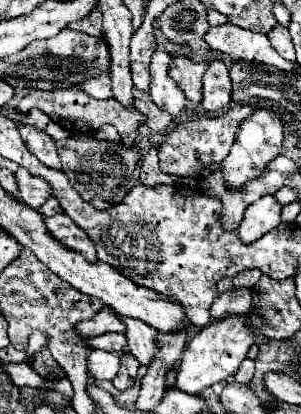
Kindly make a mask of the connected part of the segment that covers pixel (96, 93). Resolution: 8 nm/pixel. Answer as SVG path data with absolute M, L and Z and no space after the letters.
M102 73L102 77L94 77L90 81L82 81L80 85L82 91L86 91L88 95L92 95L94 99L112 99L114 93L110 89L110 75Z

